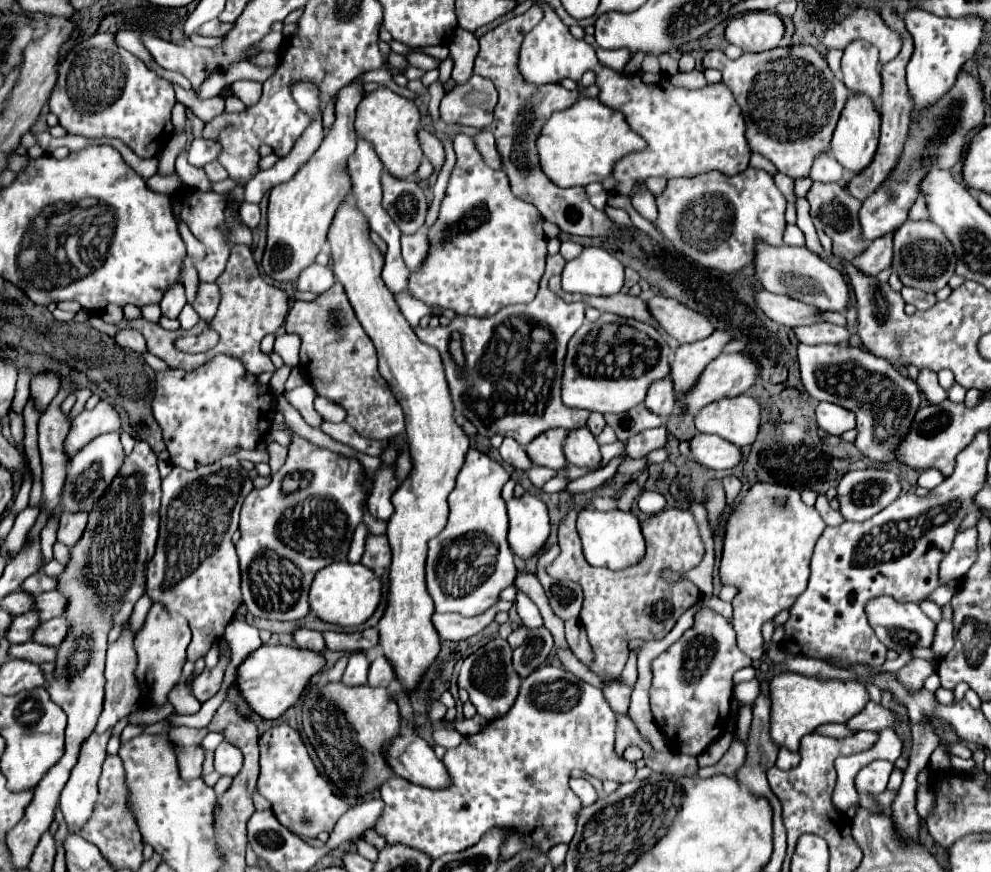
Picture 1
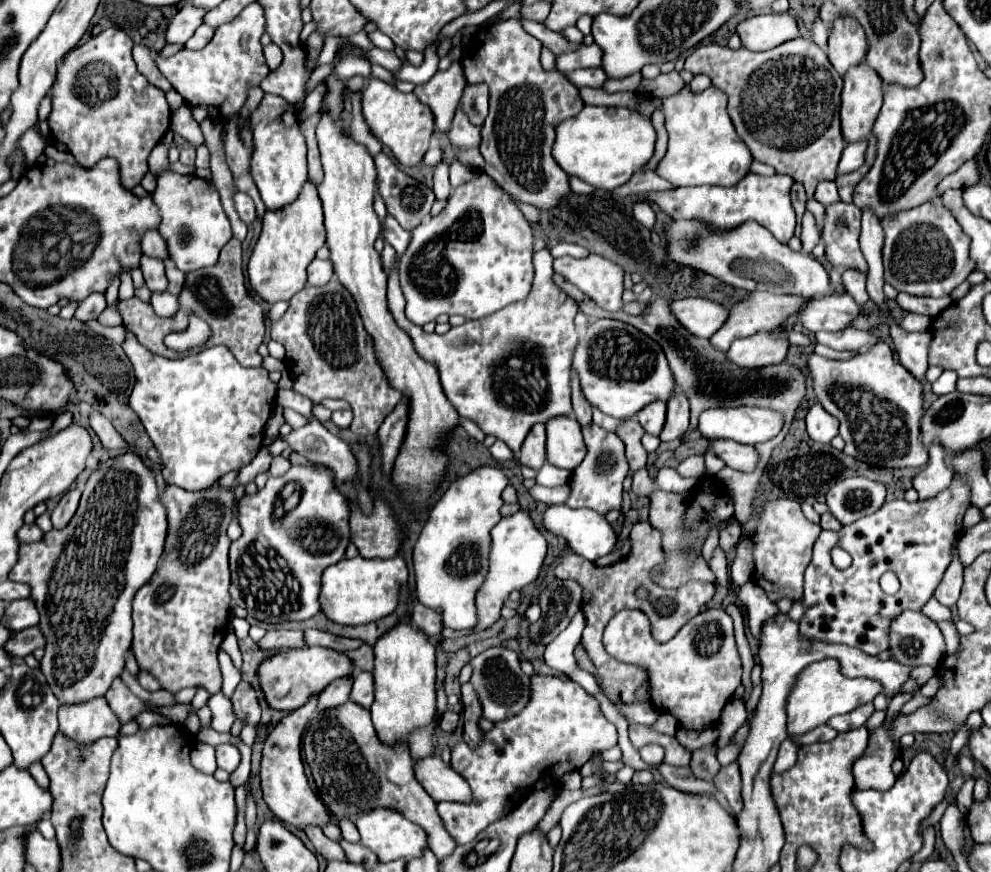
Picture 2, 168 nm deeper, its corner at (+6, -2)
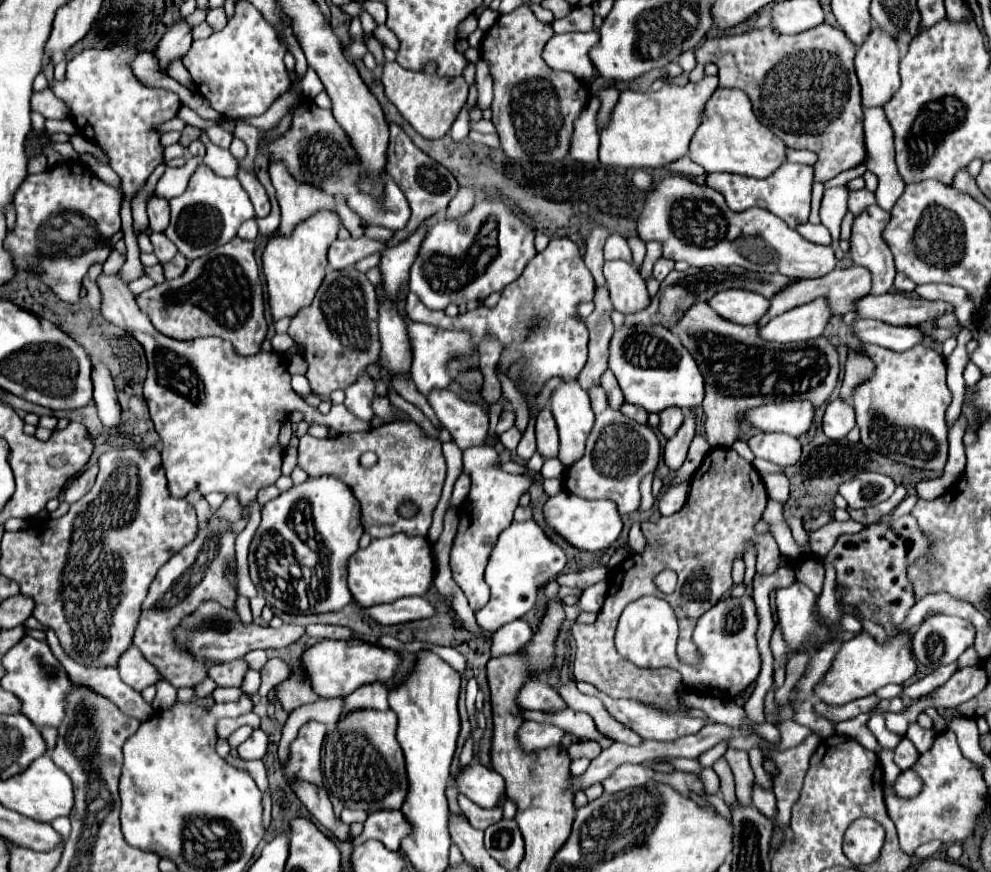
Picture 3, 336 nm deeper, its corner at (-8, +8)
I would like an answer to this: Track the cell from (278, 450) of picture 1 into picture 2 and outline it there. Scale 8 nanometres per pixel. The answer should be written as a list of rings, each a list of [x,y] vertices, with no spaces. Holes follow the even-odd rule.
[[[274,457],[272,465],[270,465],[270,475],[282,477],[288,469],[290,469],[290,461],[288,461],[288,459],[284,459],[284,457]]]

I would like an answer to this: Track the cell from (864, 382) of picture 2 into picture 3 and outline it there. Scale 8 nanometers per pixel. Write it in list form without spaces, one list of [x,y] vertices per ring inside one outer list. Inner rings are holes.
[[[856,343],[856,347],[874,361],[874,373],[850,397],[862,435],[860,441],[892,461],[918,469],[944,469],[948,457],[944,413],[952,393],[946,385],[946,361],[942,355],[924,343],[908,351],[892,351],[870,343]]]

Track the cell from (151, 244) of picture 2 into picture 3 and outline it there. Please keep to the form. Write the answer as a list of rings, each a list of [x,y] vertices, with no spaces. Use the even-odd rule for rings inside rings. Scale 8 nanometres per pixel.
[[[152,197],[148,201],[148,219],[150,219],[150,229],[152,231],[166,231],[168,223],[170,223],[170,207],[166,199],[160,197]]]

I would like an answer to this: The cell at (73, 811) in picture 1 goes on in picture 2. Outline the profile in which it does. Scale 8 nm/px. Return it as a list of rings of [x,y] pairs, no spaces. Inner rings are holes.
[[[96,697],[86,703],[60,705],[58,721],[60,731],[82,745],[94,743],[100,737],[116,737],[122,727],[120,719],[104,697]]]

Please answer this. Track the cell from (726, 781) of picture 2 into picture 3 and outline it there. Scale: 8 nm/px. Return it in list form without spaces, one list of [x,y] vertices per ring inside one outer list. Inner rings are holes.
[[[754,783],[752,785],[752,803],[760,809],[762,815],[766,815],[770,819],[776,815],[776,801],[774,801],[772,789],[764,789],[758,783]]]

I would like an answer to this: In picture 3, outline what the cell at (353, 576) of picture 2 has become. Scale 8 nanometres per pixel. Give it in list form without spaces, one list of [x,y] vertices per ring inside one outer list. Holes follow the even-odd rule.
[[[402,533],[386,537],[386,539],[372,539],[372,543],[366,549],[358,549],[350,559],[348,559],[348,589],[354,597],[354,601],[360,607],[374,607],[382,603],[390,603],[402,597],[412,597],[412,595],[426,595],[430,583],[432,583],[432,551],[430,543],[426,537],[406,537]]]

